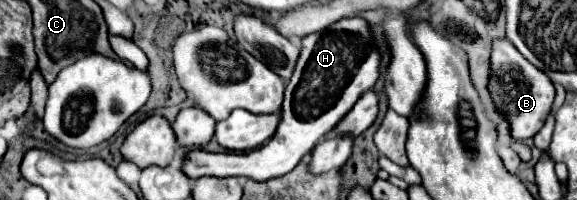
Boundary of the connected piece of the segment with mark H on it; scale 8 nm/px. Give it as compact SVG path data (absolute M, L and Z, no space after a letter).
M360 17L340 19L326 31L304 37L296 69L284 91L282 119L276 135L260 149L246 153L208 153L204 149L192 149L184 157L182 171L190 179L212 175L252 177L254 181L268 181L290 173L300 159L310 153L312 147L354 107L358 97L374 87L378 81L378 63L380 57L368 37L368 25Z

